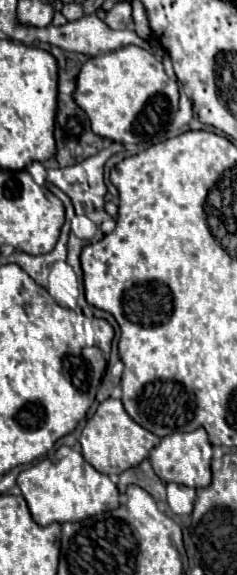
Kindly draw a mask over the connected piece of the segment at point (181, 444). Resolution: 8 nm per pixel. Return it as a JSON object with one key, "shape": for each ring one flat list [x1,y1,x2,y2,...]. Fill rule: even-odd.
{"shape":[[198,428,194,432,186,432,186,434,170,434,166,438,160,440,160,444,156,448,152,448,150,452,150,464,154,466,154,472,158,474,158,478,162,478,164,484,174,482,180,486,188,486,188,488,206,488,212,482,210,476,210,460,212,460,212,446,208,442,208,434,206,430]]}

